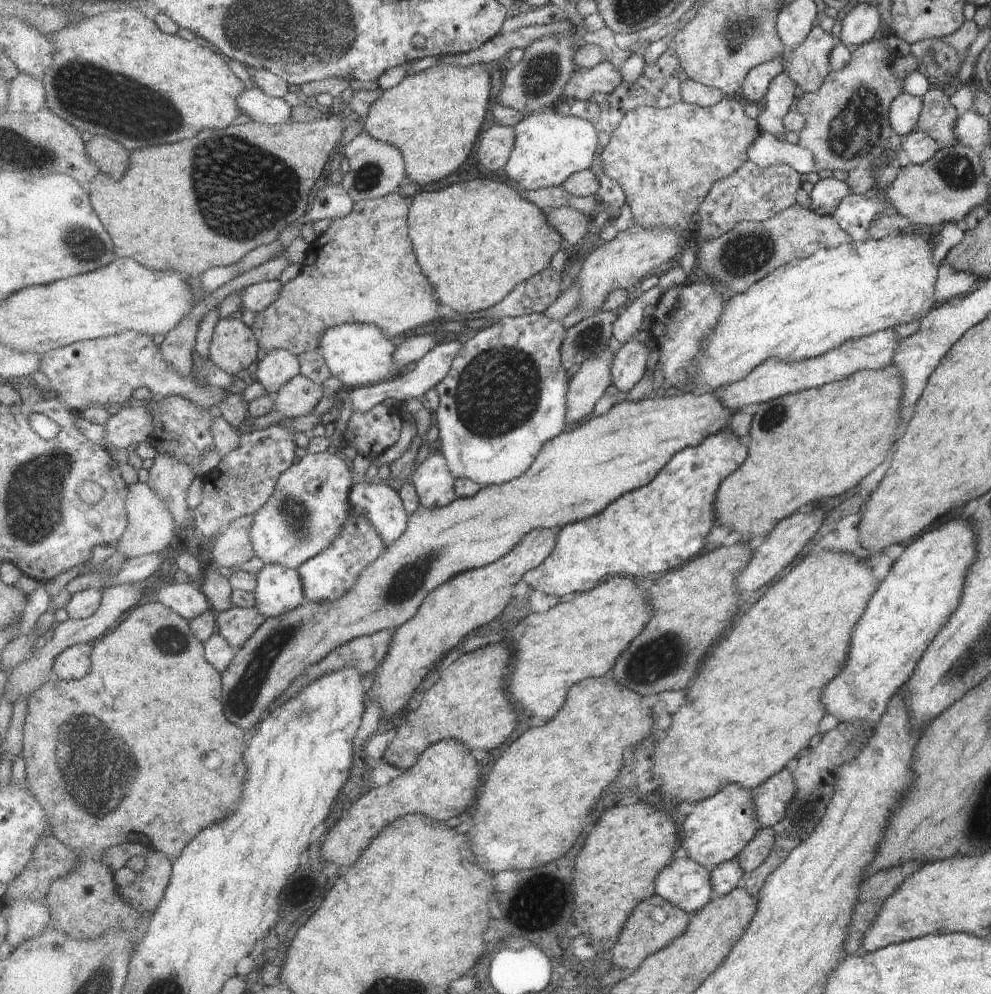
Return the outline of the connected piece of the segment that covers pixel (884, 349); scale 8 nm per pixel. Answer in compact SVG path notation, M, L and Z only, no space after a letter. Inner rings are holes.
M891 329L874 332L869 336L861 336L855 340L847 340L837 348L831 348L819 356L807 360L791 360L783 364L781 360L767 358L757 368L747 374L746 378L719 388L713 389L713 395L730 411L737 411L742 406L764 403L787 394L795 394L801 390L819 388L825 384L843 380L859 370L879 370L892 364L893 350L897 350L900 337Z

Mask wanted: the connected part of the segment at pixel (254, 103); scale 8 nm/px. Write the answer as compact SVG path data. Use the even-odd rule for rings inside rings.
M246 87L237 104L251 121L277 126L293 123L293 108L289 103L285 99L267 96L259 87Z

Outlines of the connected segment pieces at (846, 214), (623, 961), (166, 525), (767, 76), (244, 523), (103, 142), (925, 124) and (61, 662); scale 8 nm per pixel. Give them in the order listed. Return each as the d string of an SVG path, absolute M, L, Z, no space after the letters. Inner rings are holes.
M849 194L839 201L831 218L855 242L867 240L867 231L864 229L875 214L891 211L885 197L877 194L873 198L866 198L859 194Z
M656 894L649 900L644 900L634 910L634 915L627 923L627 928L623 930L619 942L612 948L613 973L619 970L636 970L646 962L649 956L657 954L673 944L675 940L681 938L691 926L692 914L689 914L665 900L663 896Z
M137 481L129 485L130 495L127 498L127 514L130 522L127 525L126 534L117 546L117 552L123 553L130 558L151 554L160 554L169 549L173 535L177 533L175 518L169 512L167 504L159 498L157 492L153 492L148 484Z
M783 59L769 60L765 64L758 64L753 70L746 75L741 87L743 101L745 103L757 103L762 96L765 96L765 91L769 82L774 76L783 71Z
M255 515L235 520L212 542L212 555L215 566L238 570L242 564L255 558L257 552L251 540L251 528Z
M95 136L89 144L89 156L91 160L101 166L103 172L111 174L115 180L121 180L129 168L129 152L123 144L107 138L107 136Z
M929 86L921 94L921 105L915 132L922 132L942 147L957 145L953 126L957 119L956 110L949 104L948 96L938 87Z
M76 644L64 650L56 658L54 674L66 681L81 680L91 670L92 644Z

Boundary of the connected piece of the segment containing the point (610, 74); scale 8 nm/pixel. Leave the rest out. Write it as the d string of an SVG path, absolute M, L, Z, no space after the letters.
M609 60L598 68L579 70L567 84L562 98L577 98L577 100L591 100L593 94L602 92L611 94L622 83L621 74Z

